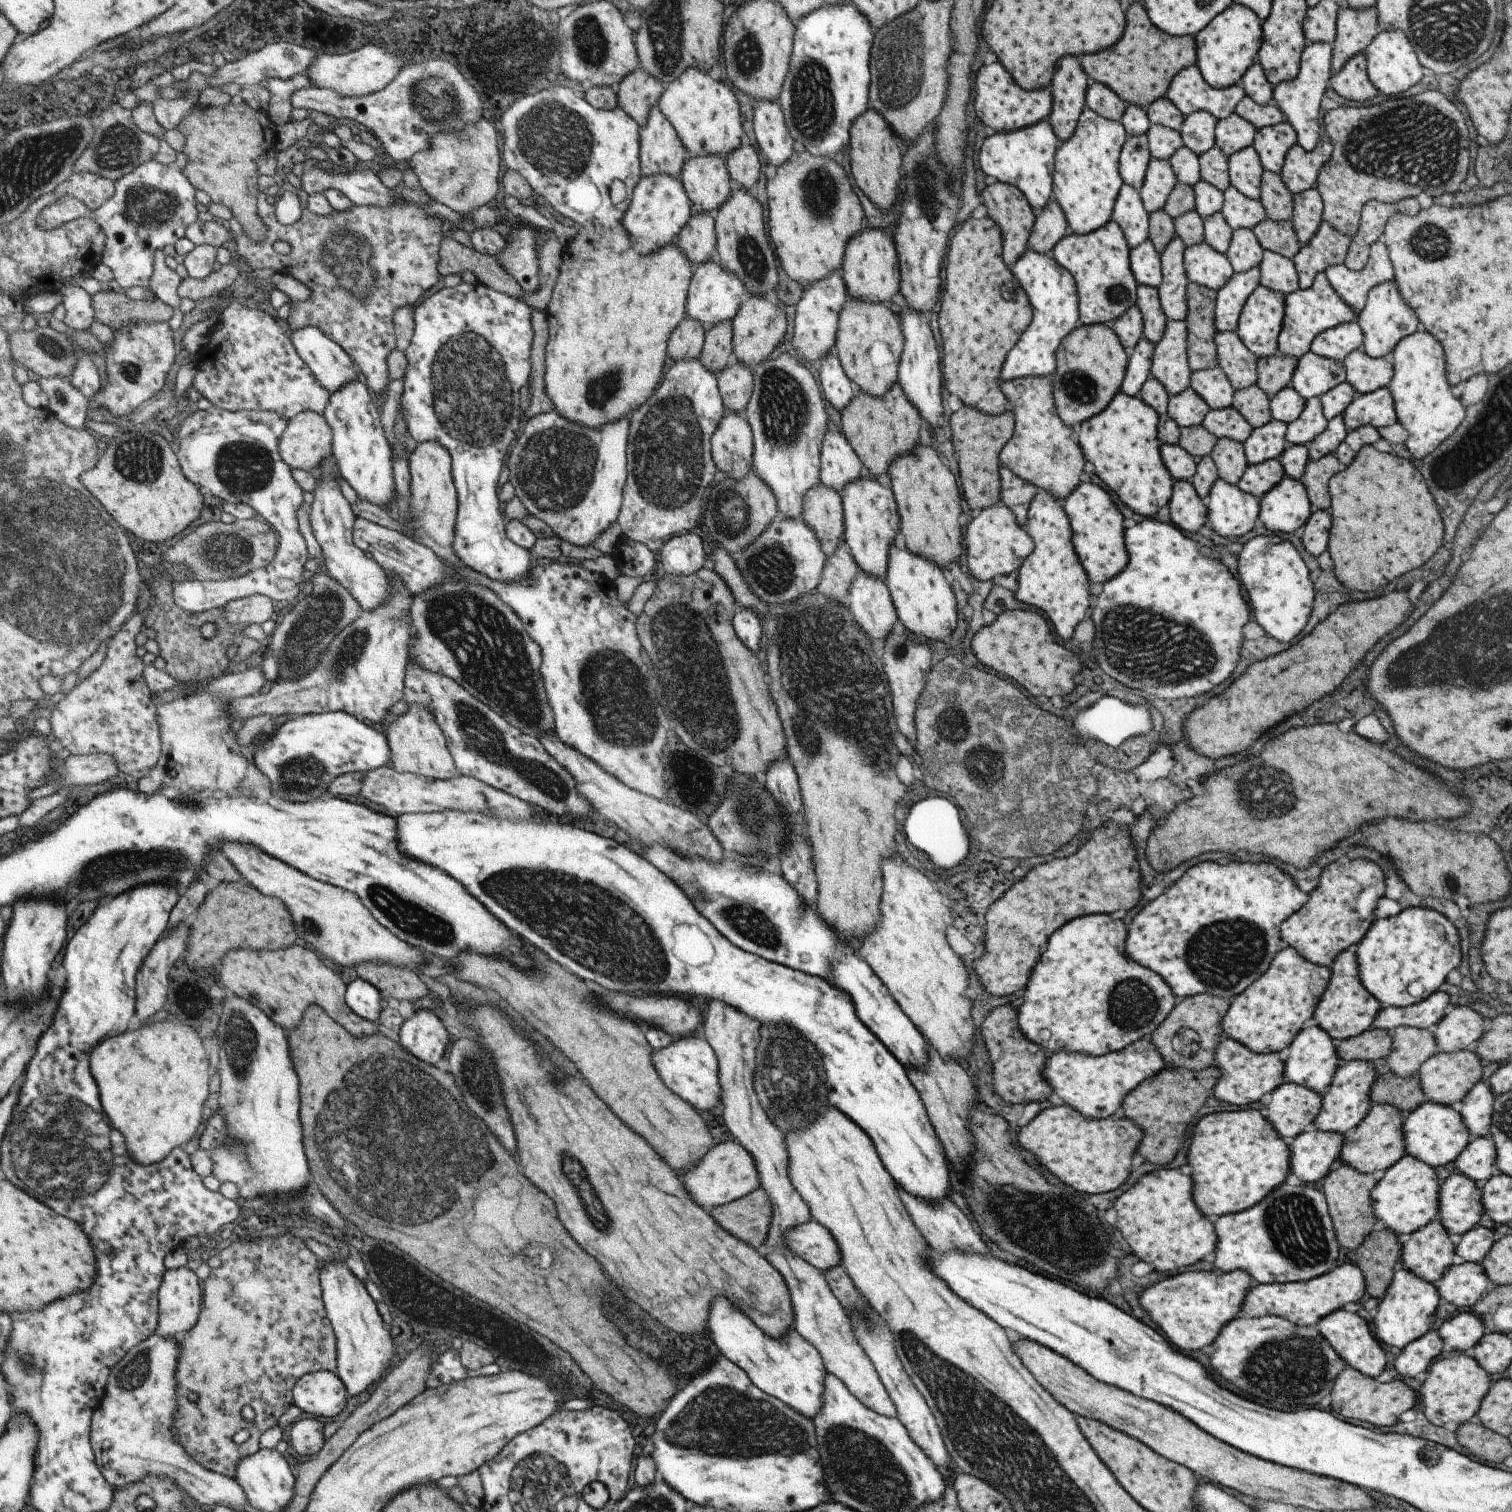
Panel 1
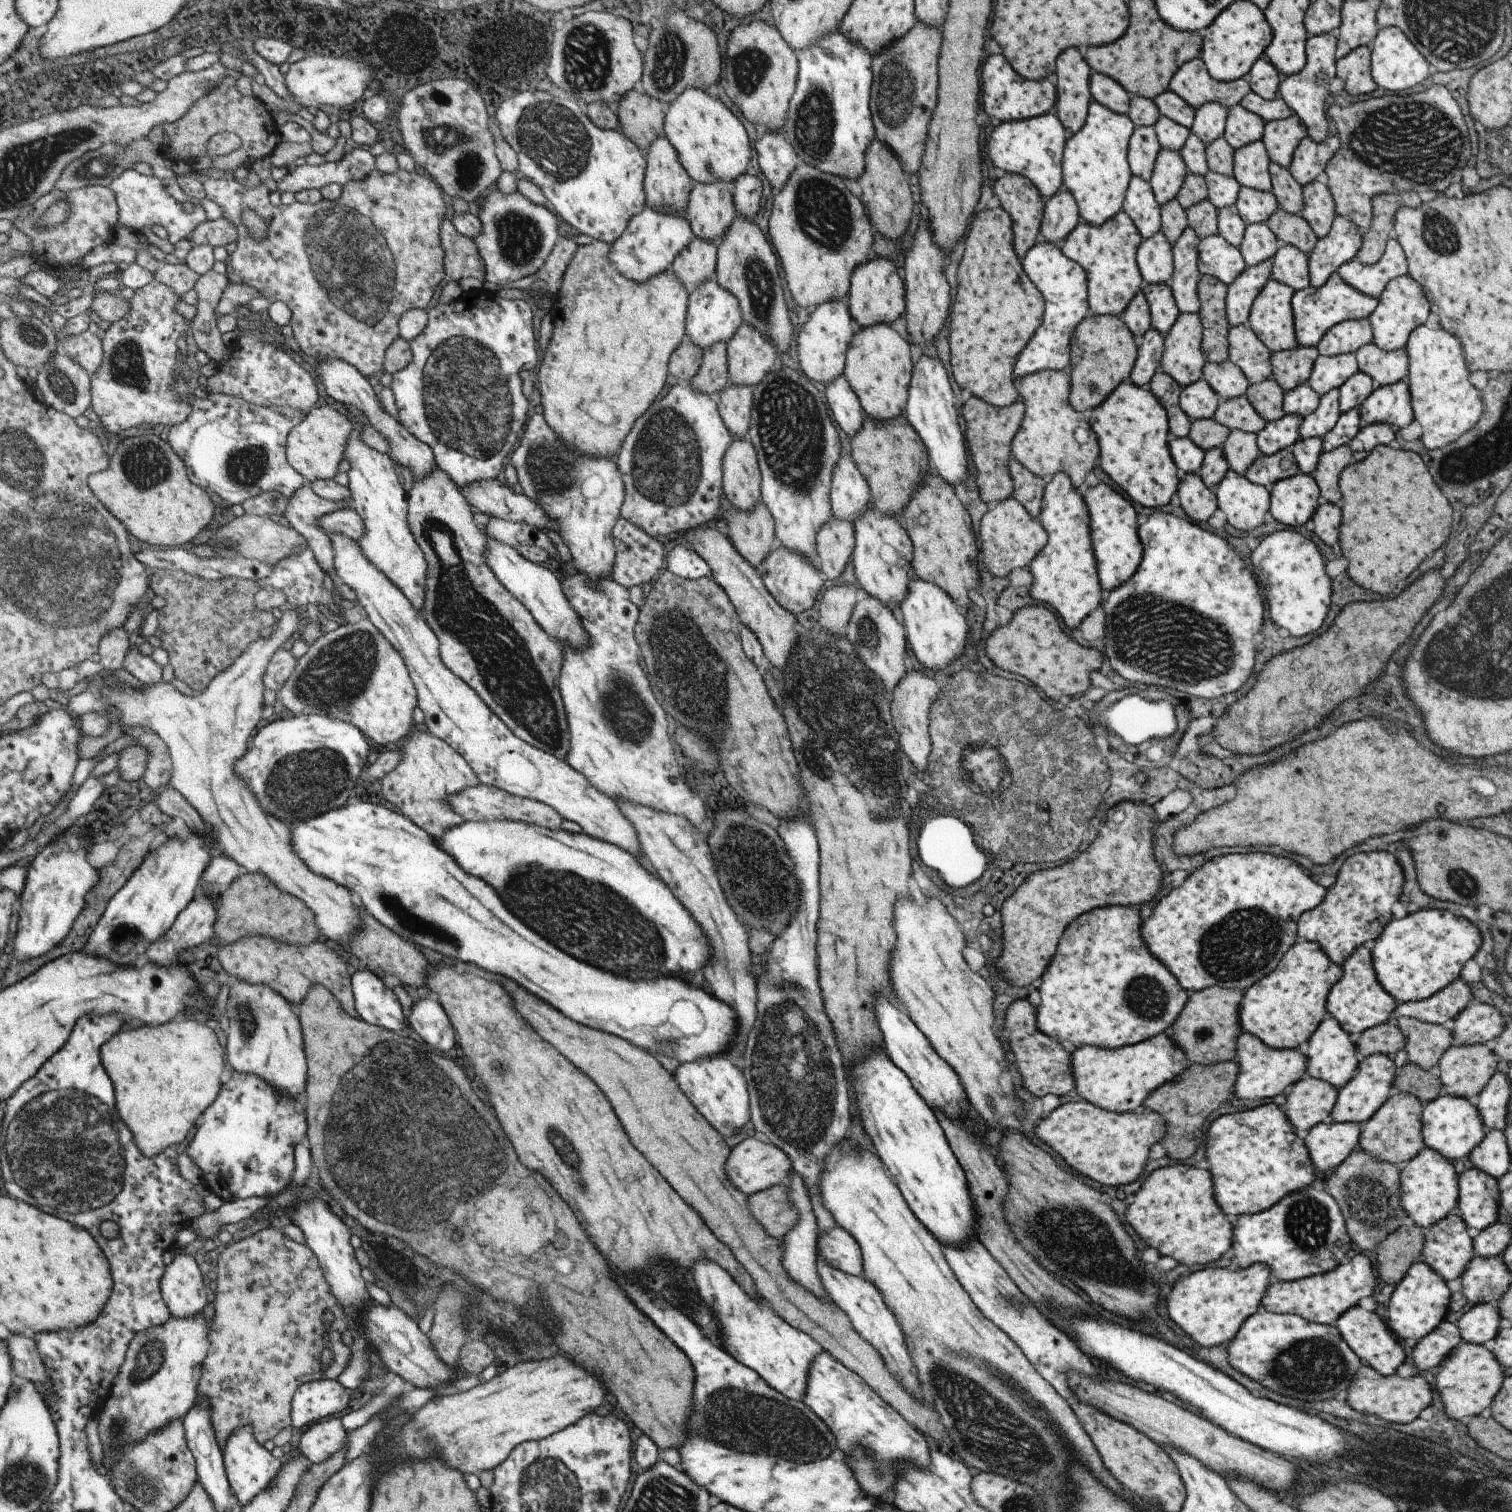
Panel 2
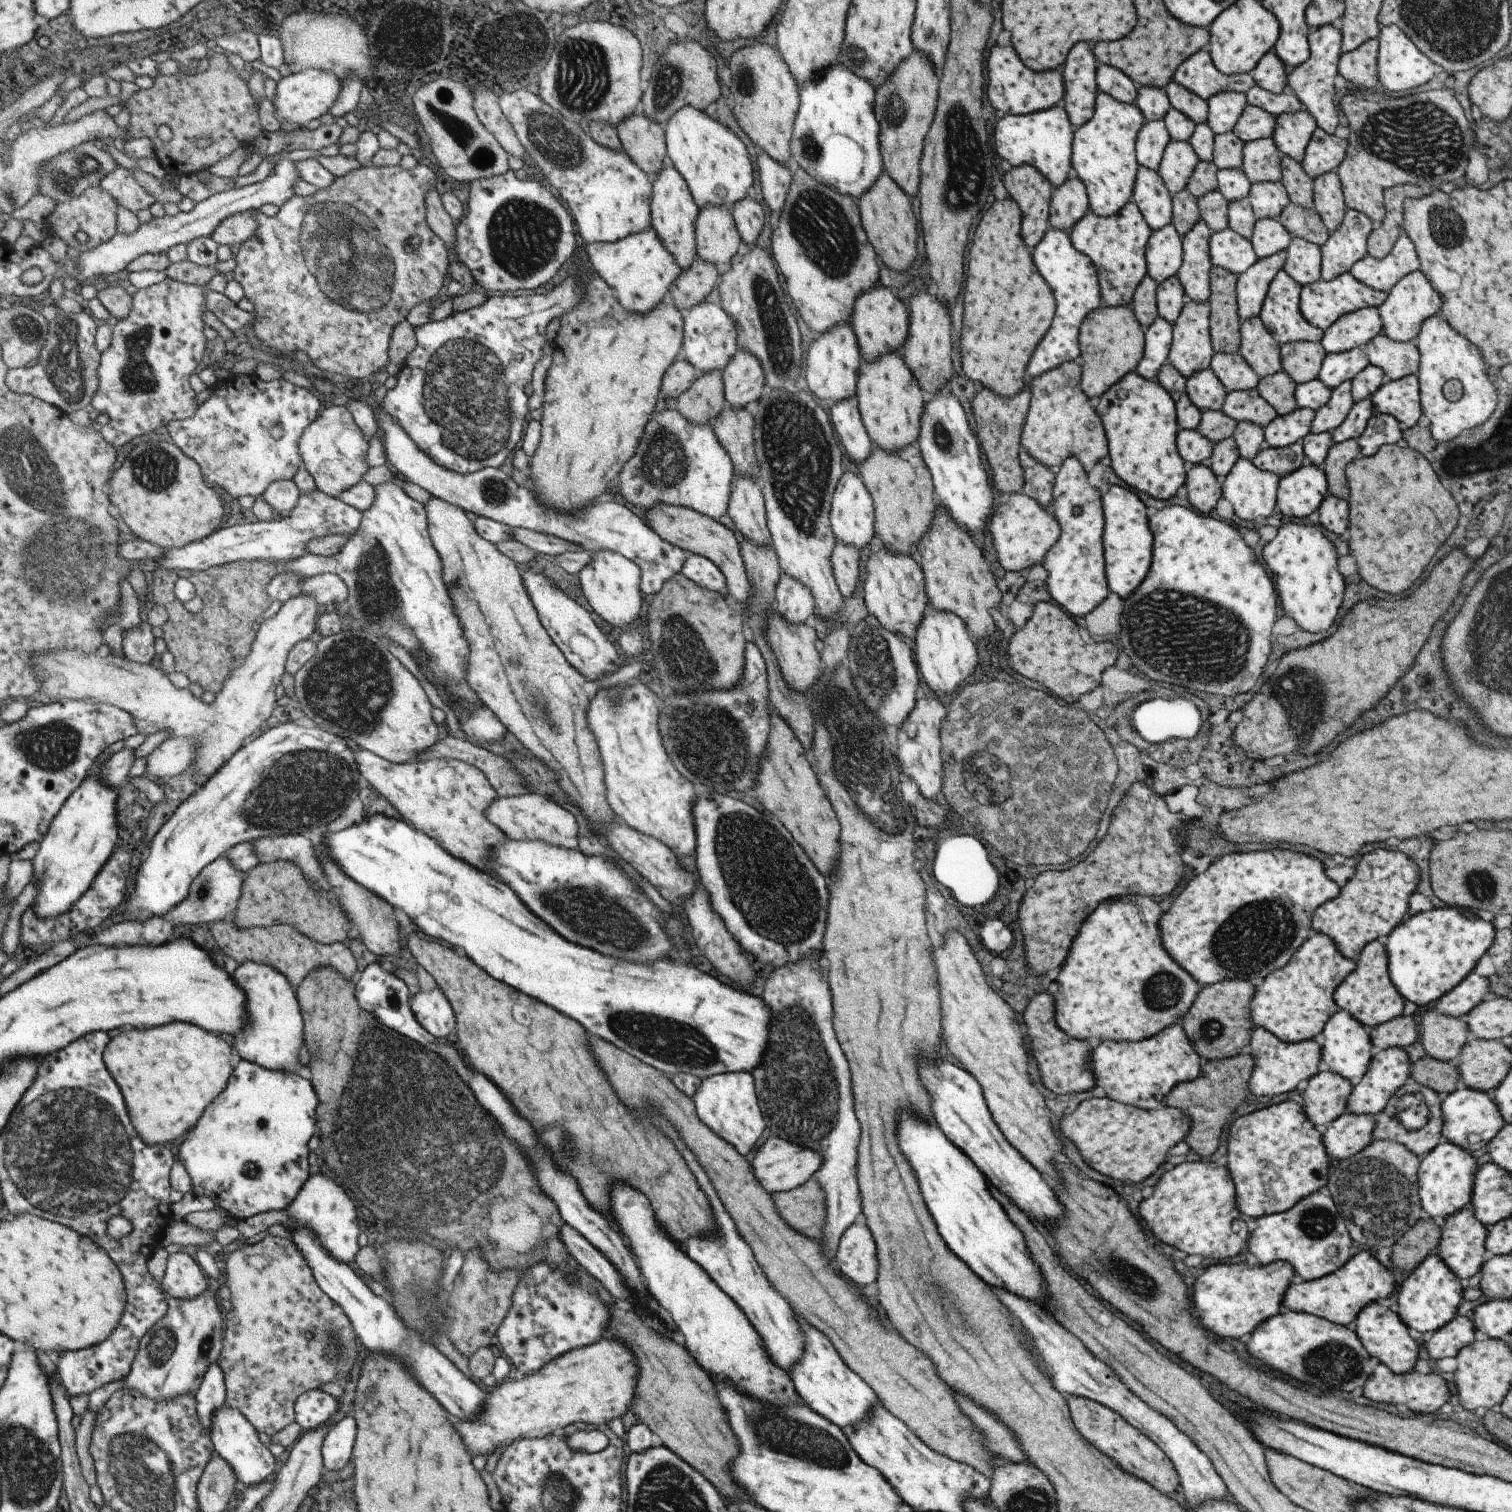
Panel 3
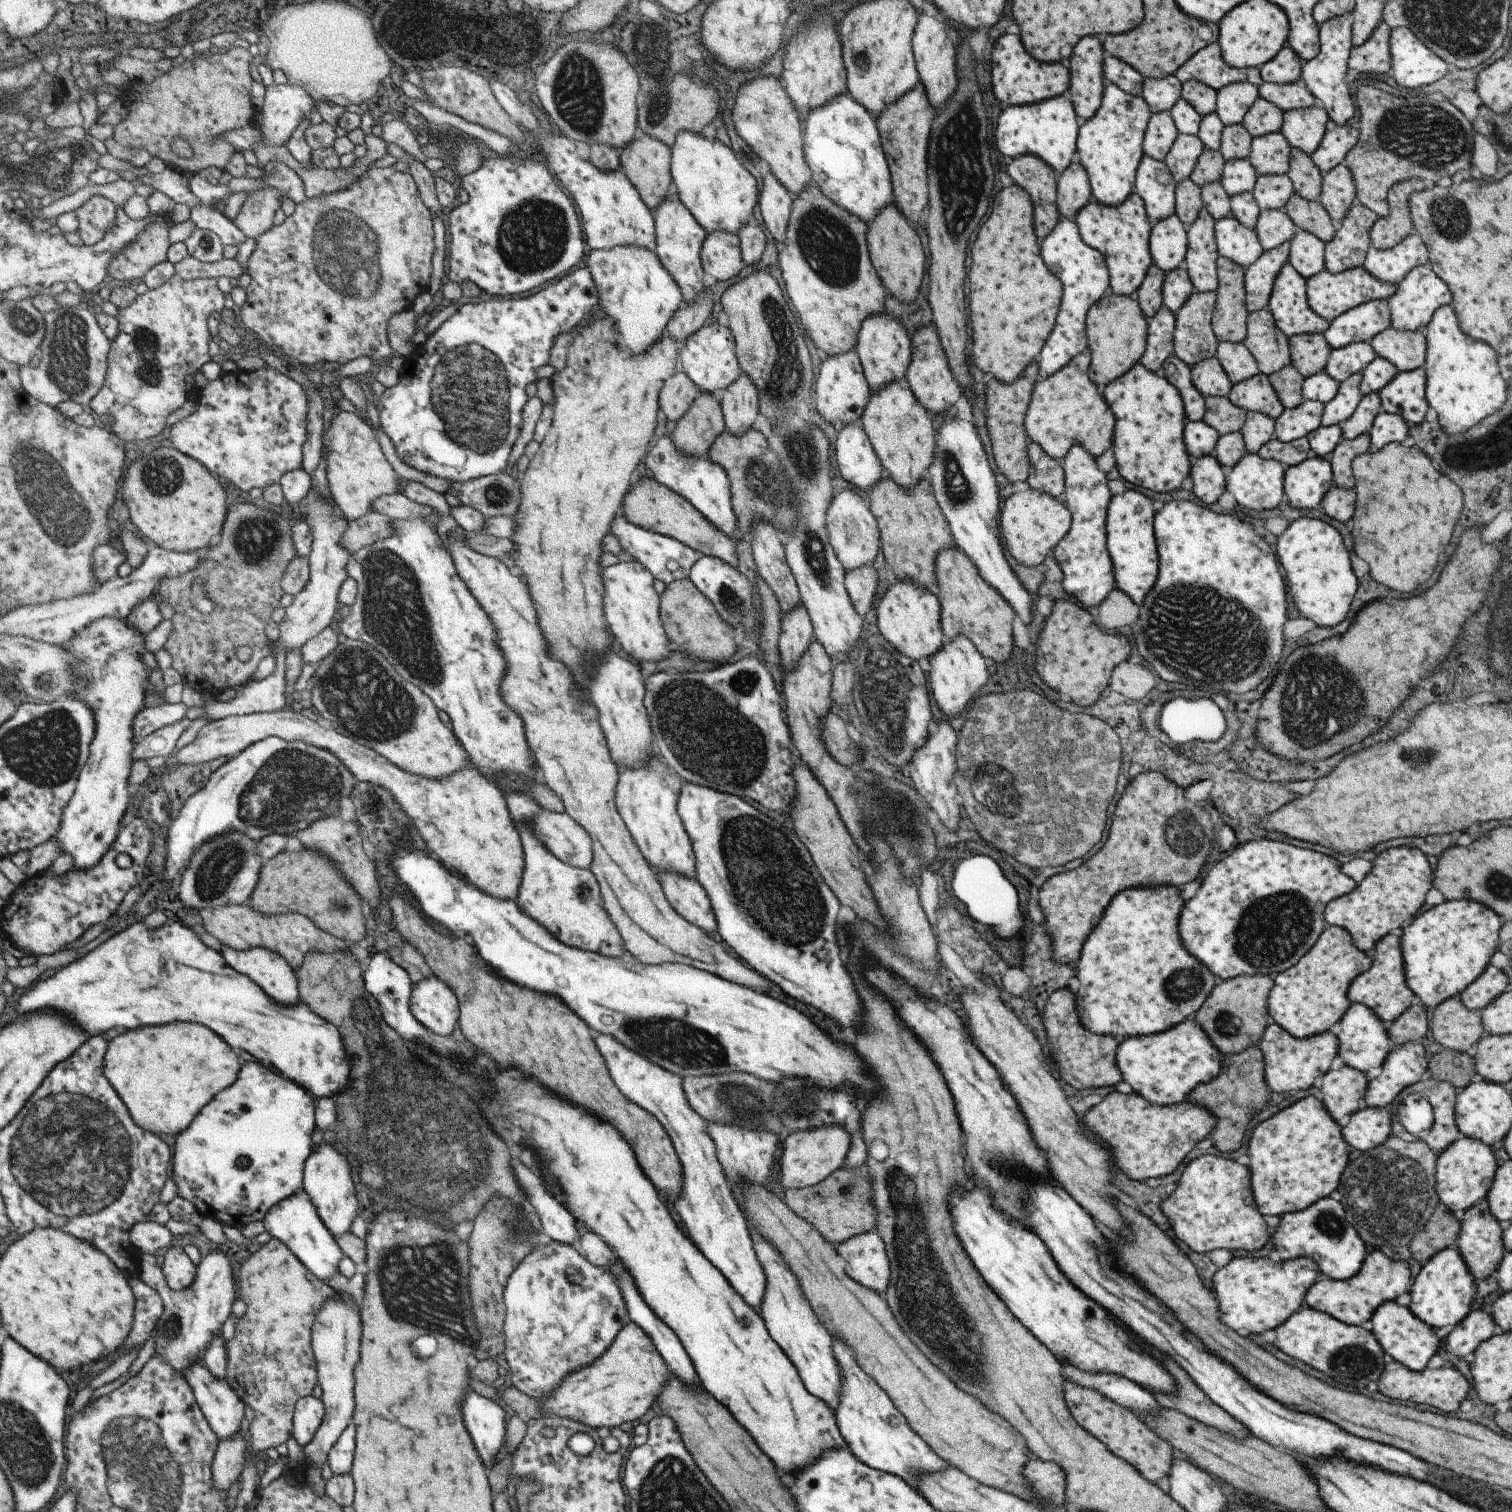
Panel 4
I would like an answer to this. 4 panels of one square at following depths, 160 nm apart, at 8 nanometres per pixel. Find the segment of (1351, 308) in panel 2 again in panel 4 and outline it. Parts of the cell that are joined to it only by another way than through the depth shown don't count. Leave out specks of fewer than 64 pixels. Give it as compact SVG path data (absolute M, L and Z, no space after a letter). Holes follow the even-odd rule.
M1355 267L1337 274L1323 269L1306 279L1306 299L1309 308L1328 324L1342 312L1372 300L1388 299L1395 292L1396 285L1381 282L1371 276L1363 267Z

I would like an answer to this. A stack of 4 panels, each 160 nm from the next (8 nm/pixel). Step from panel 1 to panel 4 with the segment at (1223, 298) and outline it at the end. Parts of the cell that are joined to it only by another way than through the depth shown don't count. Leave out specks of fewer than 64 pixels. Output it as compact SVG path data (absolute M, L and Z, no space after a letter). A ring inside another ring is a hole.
M1290 241L1268 251L1244 269L1245 308L1247 312L1265 309L1273 281L1283 264L1287 263Z

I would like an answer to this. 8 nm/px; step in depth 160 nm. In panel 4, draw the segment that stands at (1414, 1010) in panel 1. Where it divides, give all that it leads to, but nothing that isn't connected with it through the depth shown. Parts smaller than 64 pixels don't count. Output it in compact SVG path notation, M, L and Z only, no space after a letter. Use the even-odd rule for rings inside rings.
M1487 965L1485 970L1458 997L1465 1008L1481 1011L1497 995L1509 988L1505 973L1495 966Z

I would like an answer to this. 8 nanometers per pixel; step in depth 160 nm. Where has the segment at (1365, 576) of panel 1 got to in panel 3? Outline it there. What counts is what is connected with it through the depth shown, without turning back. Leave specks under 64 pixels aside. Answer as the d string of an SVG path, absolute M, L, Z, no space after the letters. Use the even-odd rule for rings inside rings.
M1386 444L1373 456L1353 459L1344 470L1349 484L1349 554L1357 562L1359 576L1373 588L1387 594L1405 592L1425 570L1431 556L1437 552L1457 520L1457 504L1451 494L1439 484L1435 472L1423 456L1411 447Z

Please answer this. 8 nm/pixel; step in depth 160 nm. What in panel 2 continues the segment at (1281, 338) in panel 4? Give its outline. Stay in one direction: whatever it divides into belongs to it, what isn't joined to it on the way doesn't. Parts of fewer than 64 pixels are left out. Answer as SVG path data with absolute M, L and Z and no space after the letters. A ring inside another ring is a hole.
M1245 325L1230 327L1227 333L1228 360L1247 377L1250 384L1271 378L1270 350Z

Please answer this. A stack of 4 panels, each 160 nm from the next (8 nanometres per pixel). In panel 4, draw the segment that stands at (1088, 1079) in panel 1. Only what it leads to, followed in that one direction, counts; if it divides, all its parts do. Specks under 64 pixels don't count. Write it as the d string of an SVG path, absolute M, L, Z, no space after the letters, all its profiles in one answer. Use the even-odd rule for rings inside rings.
M1187 1018L1180 1023L1177 1023L1175 1026L1164 1030L1163 1032L1158 1032L1154 1035L1145 1035L1145 1036L1136 1036L1136 1037L1127 1037L1125 1042L1119 1043L1116 1048L1115 1053L1115 1064L1119 1069L1120 1075L1122 1076L1123 1082L1129 1084L1132 1087L1132 1092L1142 1096L1146 1102L1150 1102L1154 1105L1172 1105L1175 1103L1180 1103L1183 1100L1188 1099L1190 1092L1198 1085L1206 1083L1208 1080L1211 1080L1213 1077L1216 1077L1219 1074L1220 1066L1225 1055L1222 1055L1217 1049L1214 1048L1212 1040L1209 1038L1207 1033L1204 1033L1204 1030L1200 1027L1199 1023L1196 1023L1195 1018Z

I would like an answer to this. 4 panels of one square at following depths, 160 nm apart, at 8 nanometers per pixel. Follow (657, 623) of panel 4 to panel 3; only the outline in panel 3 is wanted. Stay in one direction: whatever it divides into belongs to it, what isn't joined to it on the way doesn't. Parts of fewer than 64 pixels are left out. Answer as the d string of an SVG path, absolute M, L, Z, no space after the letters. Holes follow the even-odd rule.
M595 551L594 561L579 574L582 592L588 604L618 631L633 625L643 625L645 602L643 601L641 567L626 556L613 551Z

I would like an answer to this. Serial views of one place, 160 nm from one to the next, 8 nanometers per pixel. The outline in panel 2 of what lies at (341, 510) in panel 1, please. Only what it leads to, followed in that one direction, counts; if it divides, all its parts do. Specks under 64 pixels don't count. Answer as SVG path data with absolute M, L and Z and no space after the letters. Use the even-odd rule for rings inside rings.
M341 533L329 536L335 547L334 563L337 576L354 588L359 604L363 605L368 612L369 623L375 625L406 660L418 692L418 706L425 714L425 724L430 732L447 741L447 744L450 744L463 756L471 768L478 773L483 785L506 790L515 796L544 802L555 808L564 819L577 823L585 834L617 845L630 852L635 858L642 856L646 859L637 827L624 815L616 800L599 792L599 789L595 788L583 773L569 763L517 736L499 718L498 713L482 699L482 696L479 696L479 693L471 688L466 680L459 678L443 662L438 634L431 628L421 612L414 607L408 596L405 596L403 591L382 570L363 556L355 540Z

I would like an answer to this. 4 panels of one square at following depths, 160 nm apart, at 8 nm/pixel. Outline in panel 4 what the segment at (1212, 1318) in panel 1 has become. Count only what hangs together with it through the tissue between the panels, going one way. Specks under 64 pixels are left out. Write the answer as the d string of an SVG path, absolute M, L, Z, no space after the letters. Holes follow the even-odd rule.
M1236 1253L1213 1276L1213 1290L1215 1290L1217 1302L1219 1302L1220 1321L1241 1336L1259 1334L1265 1330L1274 1329L1303 1306L1305 1291L1315 1282L1319 1272L1317 1263L1305 1257L1272 1262L1268 1257L1255 1258Z

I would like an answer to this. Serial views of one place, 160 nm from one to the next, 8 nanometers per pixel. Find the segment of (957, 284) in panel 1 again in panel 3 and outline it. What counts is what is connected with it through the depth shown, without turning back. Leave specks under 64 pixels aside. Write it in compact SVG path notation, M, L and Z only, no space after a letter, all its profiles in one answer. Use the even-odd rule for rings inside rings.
M1007 196L1001 200L995 199L989 208L983 211L981 220L975 231L973 232L973 238L971 238L971 246L969 246L969 254L967 254L967 271L965 272L965 284L963 284L963 328L961 328L961 368L965 372L965 376L969 380L979 380L982 386L992 390L996 395L1002 397L1010 397L1016 395L1023 386L1023 372L1025 372L1025 366L1027 366L1027 360L1035 348L1035 344L1045 336L1047 328L1049 328L1049 322L1053 318L1053 308L1055 308L1055 300L1051 296L1051 290L1047 288L1045 280L1039 278L1039 272L1035 272L1035 266L1031 262L1031 256L1029 256L1029 248L1025 246L1023 239L1020 235L1020 220L1021 211L1014 200Z

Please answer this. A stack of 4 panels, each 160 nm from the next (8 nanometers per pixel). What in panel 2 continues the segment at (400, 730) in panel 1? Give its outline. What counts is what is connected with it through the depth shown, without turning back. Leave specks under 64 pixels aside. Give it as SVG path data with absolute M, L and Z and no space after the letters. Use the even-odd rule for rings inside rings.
M411 734L402 744L402 761L380 780L381 794L415 824L440 839L447 831L467 822L465 817L446 804L448 799L464 789L481 785L482 780L463 756L435 734Z

